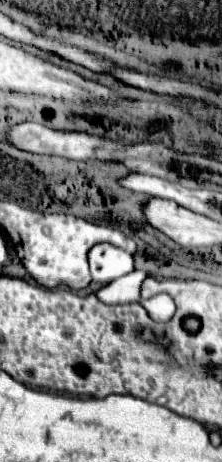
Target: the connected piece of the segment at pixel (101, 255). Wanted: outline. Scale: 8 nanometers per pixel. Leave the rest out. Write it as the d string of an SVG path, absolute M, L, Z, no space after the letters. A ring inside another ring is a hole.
M107 242L95 244L89 250L87 258L89 258L91 276L99 284L107 284L133 270L133 256Z

